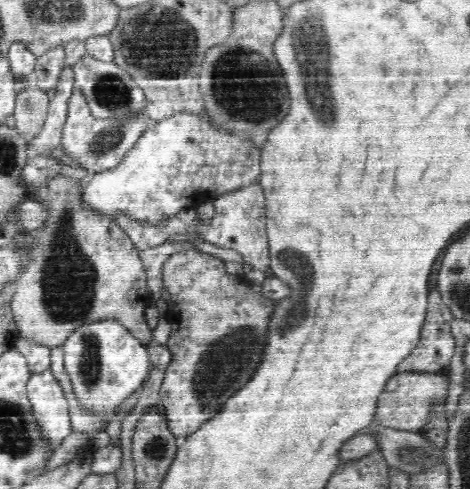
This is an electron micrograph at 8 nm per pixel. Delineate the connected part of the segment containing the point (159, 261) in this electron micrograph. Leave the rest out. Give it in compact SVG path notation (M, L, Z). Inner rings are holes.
M167 241L163 245L148 248L143 250L143 253L140 253L140 259L143 261L148 277L147 290L151 297L151 305L155 306L161 298L163 287L162 272L167 259L173 253L180 253L182 250L187 249L197 250L189 241Z

